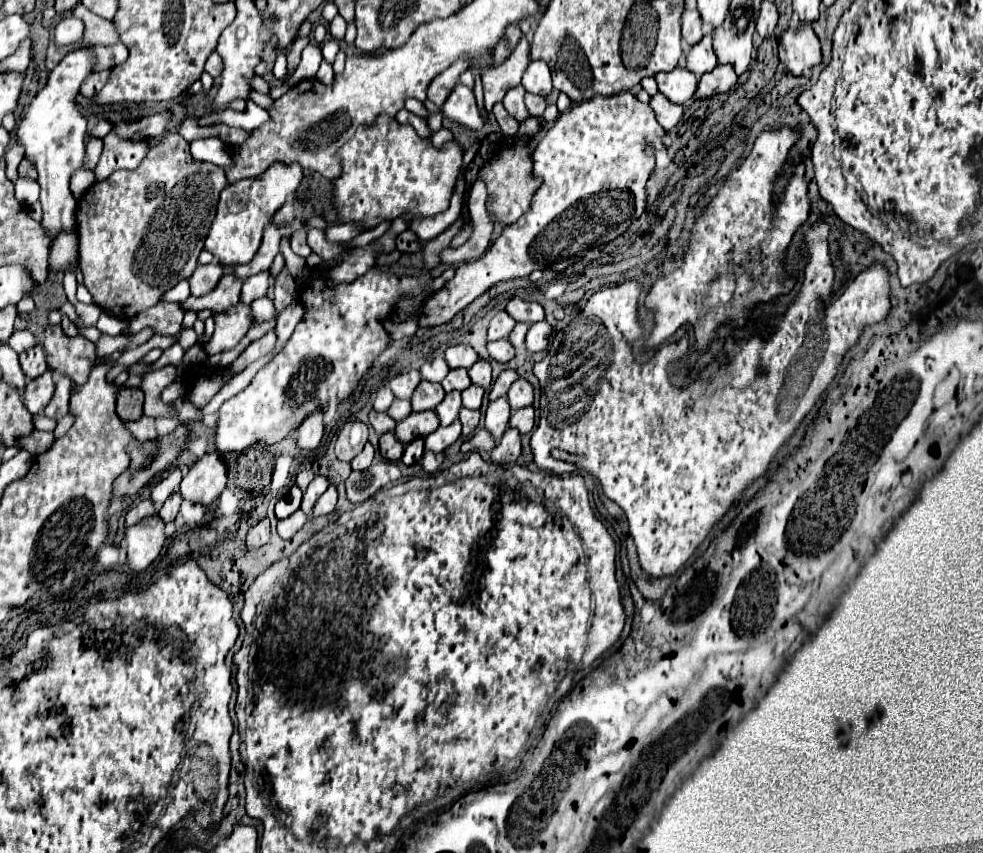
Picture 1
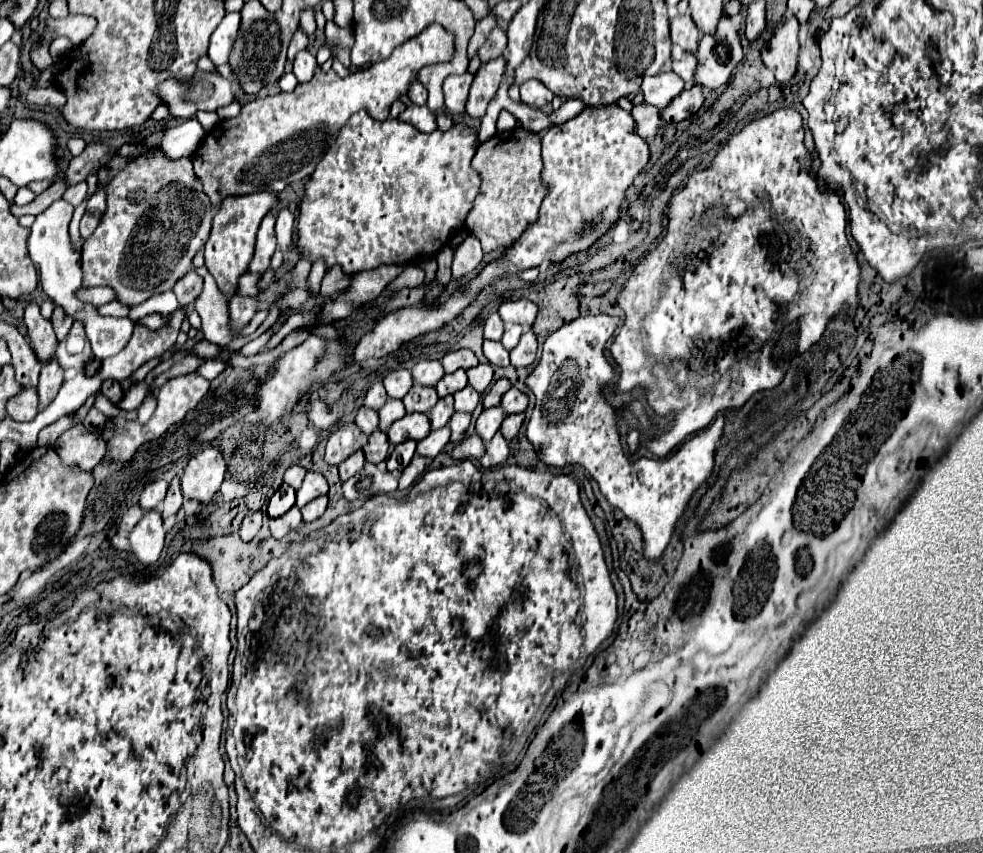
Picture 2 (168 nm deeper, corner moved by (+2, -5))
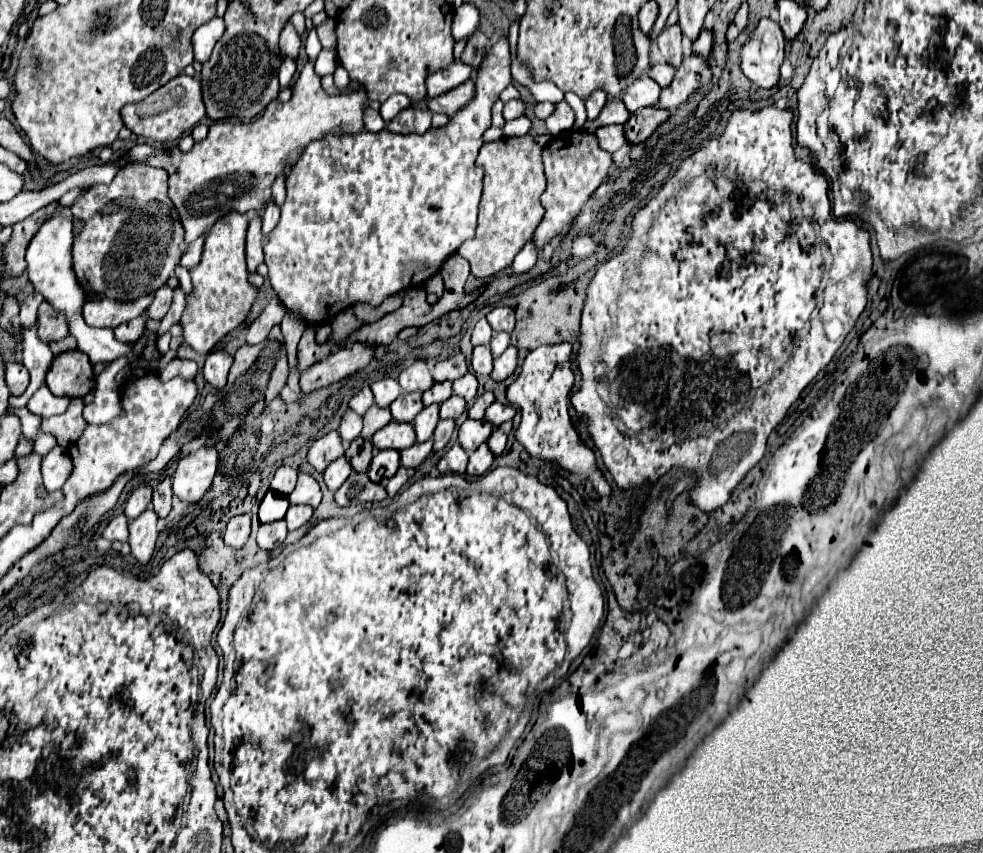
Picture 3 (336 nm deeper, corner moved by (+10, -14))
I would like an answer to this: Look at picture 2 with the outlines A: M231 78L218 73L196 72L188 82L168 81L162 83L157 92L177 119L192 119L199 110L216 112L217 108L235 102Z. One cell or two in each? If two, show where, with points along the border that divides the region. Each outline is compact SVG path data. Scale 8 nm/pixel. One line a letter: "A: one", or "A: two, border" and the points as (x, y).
A: one

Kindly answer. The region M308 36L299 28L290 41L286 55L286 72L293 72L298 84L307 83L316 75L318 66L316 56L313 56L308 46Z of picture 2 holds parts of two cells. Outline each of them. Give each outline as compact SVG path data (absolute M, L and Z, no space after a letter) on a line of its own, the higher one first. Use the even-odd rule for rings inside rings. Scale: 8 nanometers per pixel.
M299 28L290 41L288 53L286 55L286 72L292 72L292 65L295 62L295 56L304 51L308 46L308 36Z
M306 48L295 56L292 65L293 75L297 78L298 84L307 83L316 75L318 63L316 56L313 56Z

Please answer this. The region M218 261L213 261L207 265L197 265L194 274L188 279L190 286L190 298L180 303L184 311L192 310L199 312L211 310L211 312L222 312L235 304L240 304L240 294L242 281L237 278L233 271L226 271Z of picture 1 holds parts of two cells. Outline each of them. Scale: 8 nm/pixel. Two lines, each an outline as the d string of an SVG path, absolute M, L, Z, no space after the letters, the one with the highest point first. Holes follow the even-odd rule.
M213 261L207 265L197 265L194 274L188 279L190 286L190 296L203 296L215 289L217 282L226 271L218 261Z
M225 271L215 289L203 296L190 296L180 303L184 311L192 310L199 312L211 310L211 312L222 312L235 304L240 304L242 281L237 278L233 271Z

